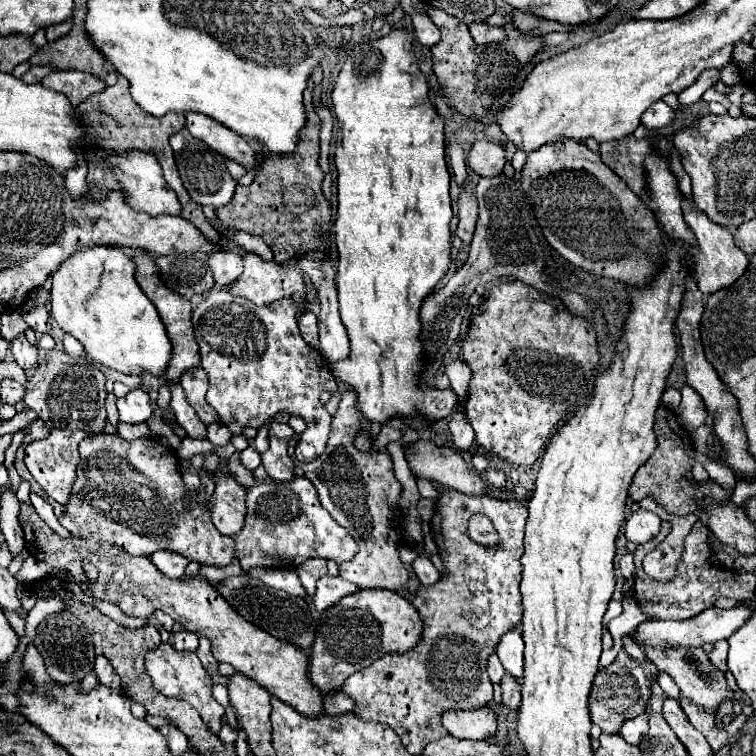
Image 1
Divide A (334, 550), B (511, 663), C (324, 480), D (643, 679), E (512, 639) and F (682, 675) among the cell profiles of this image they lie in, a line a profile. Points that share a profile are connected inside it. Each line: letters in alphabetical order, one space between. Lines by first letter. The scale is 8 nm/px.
A
B E
C
D
F

